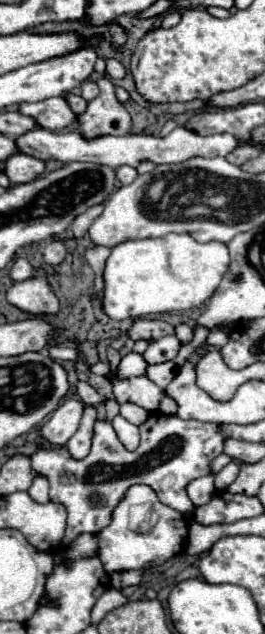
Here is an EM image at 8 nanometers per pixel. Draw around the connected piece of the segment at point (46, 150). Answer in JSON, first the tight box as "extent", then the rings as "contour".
{"extent":[16,126,238,168],"contour":[[[36,126],[34,130],[28,130],[26,134],[16,138],[18,152],[34,156],[38,160],[60,160],[60,162],[94,162],[94,164],[106,164],[110,168],[118,166],[138,166],[140,162],[154,162],[154,164],[178,164],[194,156],[214,158],[214,156],[228,156],[236,146],[238,140],[232,134],[212,134],[212,136],[200,136],[186,128],[176,128],[168,136],[146,136],[146,134],[126,134],[126,136],[102,136],[94,140],[84,140],[78,132],[52,132],[46,128]]]}

